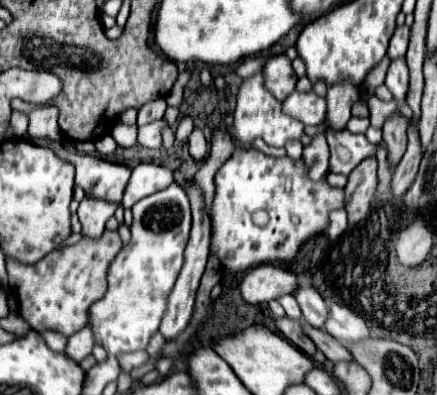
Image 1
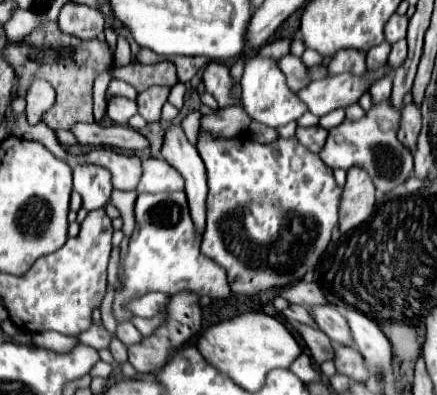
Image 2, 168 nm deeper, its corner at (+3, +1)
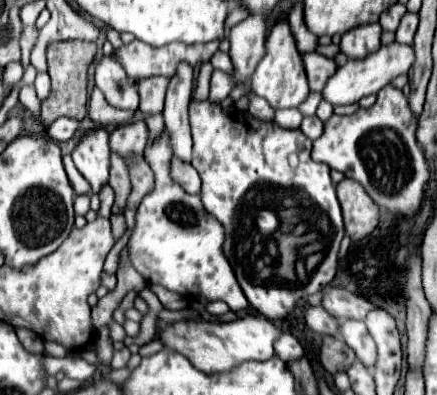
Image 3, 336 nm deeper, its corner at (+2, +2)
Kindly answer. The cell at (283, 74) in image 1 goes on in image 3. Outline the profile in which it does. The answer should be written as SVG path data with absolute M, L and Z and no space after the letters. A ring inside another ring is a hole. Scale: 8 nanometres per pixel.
M307 52L301 56L303 56L307 80L309 80L309 90L321 92L321 86L325 86L325 78L329 78L329 74L333 74L333 70L337 70L335 62L327 56L321 56L315 52Z

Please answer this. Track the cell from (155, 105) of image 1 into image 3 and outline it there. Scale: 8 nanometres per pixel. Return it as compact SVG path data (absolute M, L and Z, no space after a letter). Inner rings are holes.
M147 78L147 80L137 82L137 92L141 96L139 110L145 116L159 114L163 110L167 86L169 86L169 80L167 78Z

